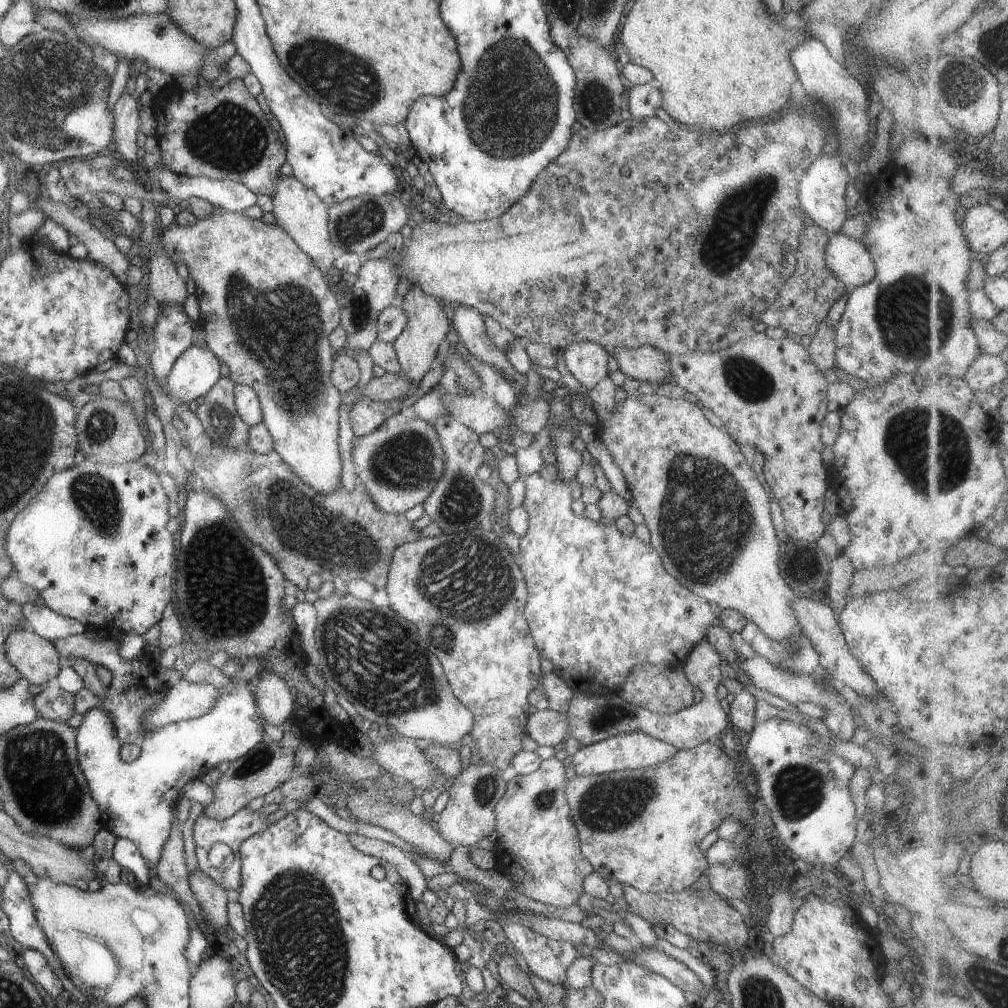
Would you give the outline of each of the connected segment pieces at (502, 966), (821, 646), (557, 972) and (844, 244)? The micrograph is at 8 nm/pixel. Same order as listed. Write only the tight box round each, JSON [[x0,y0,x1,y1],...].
[[492,954,538,1002],[793,597,874,696],[499,917,581,985],[823,233,876,286]]

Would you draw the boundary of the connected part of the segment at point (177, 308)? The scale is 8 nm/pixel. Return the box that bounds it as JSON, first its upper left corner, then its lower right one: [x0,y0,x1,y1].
[148,303,193,395]

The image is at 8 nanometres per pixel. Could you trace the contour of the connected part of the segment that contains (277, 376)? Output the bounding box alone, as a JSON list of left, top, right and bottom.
[159,206,341,495]

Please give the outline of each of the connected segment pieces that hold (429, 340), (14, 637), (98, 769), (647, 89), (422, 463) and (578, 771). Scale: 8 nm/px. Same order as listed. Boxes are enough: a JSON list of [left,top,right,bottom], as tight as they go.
[[392,285,450,388],[4,628,62,686],[75,683,263,866],[628,83,662,119],[352,412,444,515],[568,731,676,776]]

